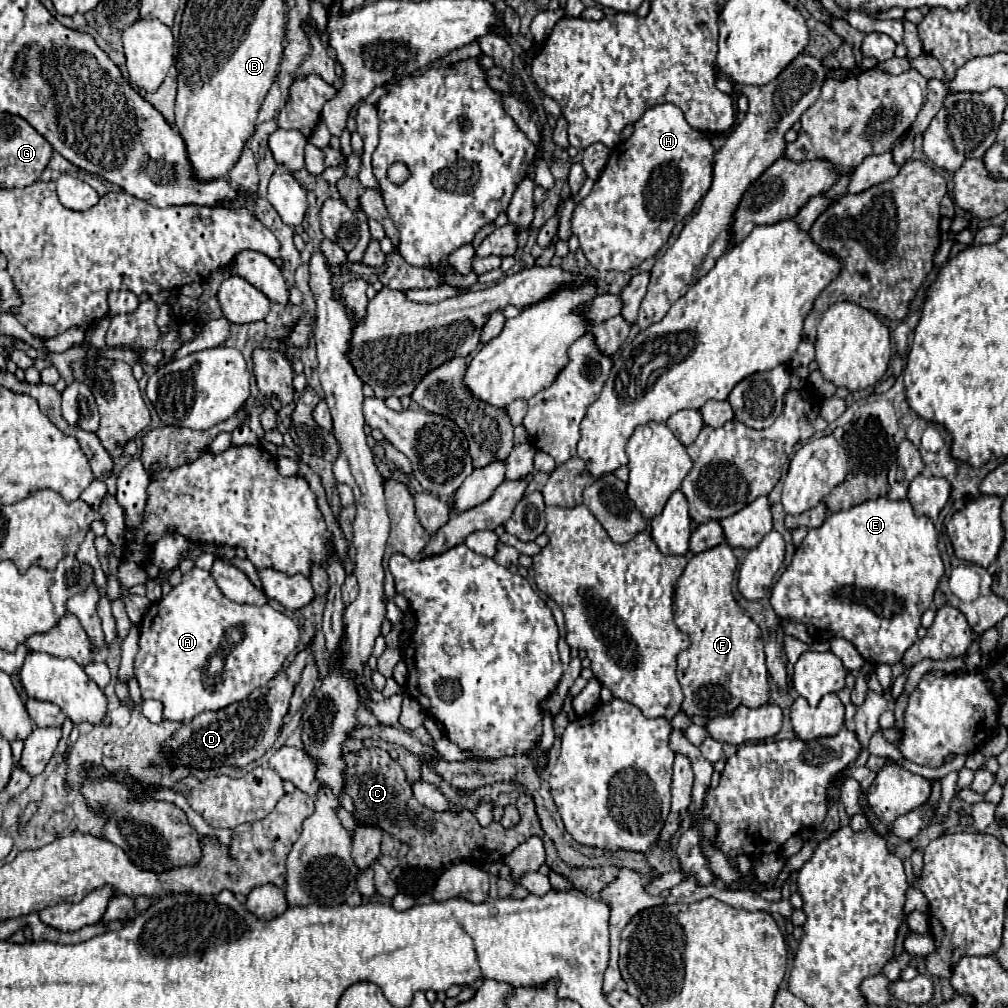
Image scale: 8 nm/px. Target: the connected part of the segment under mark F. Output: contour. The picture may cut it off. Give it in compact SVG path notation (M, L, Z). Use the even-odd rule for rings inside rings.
M721 543L709 551L693 555L675 583L675 623L679 631L683 631L691 639L689 649L677 655L677 679L685 695L681 711L685 711L687 715L715 717L731 713L739 705L761 707L769 699L769 679L767 679L769 675L765 667L761 629L749 615L745 615L745 611L737 605L733 597L731 583L735 569L737 569L737 557L733 555L729 543Z

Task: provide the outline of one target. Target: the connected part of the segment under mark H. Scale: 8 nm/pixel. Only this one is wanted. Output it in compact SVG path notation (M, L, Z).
M663 103L647 109L635 123L633 135L611 149L599 181L573 211L571 231L577 235L579 249L585 253L591 267L597 271L629 271L653 257L667 243L675 223L689 215L695 203L709 191L713 177L713 155L715 149L711 141L685 121L683 111L677 105Z

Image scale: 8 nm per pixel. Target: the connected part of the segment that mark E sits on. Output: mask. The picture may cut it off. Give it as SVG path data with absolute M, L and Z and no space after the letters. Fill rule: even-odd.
M877 497L873 501L865 501L857 507L851 507L847 511L839 511L833 513L821 527L809 529L807 537L803 539L803 543L795 549L791 563L787 565L785 573L779 577L779 581L773 585L771 589L771 607L773 611L781 617L781 619L791 619L797 623L803 623L807 627L807 633L815 639L815 641L827 641L827 639L835 639L835 637L843 637L849 643L853 643L857 647L857 651L863 655L865 661L869 661L871 665L893 665L897 661L901 661L903 653L917 641L917 627L921 625L921 615L931 607L933 603L933 593L937 589L939 579L943 577L945 567L937 549L937 531L933 527L933 521L929 517L917 517L911 509L909 501L891 501L887 497Z

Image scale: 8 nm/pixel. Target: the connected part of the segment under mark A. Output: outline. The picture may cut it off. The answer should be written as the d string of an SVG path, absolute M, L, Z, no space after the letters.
M191 569L183 575L181 583L177 587L173 587L169 591L167 597L163 597L159 603L153 605L153 609L147 611L147 615L141 619L141 635L139 635L139 653L135 657L135 677L139 681L139 687L141 687L141 695L143 699L159 699L163 705L165 705L165 711L163 711L163 719L171 719L171 721L181 721L181 723L189 723L195 715L203 713L203 711L219 711L235 701L243 701L253 689L259 689L263 687L285 663L287 655L297 647L299 643L299 627L293 623L291 617L287 617L285 613L273 609L269 603L267 605L241 605L241 603L235 603L231 599L227 599L221 589L217 587L213 575L209 571L203 571L203 569Z

